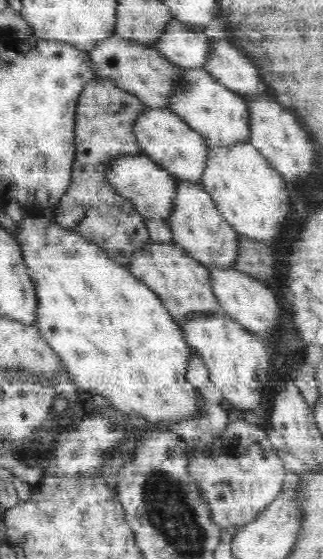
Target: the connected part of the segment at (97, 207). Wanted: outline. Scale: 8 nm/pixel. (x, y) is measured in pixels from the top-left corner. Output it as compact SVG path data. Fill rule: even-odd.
M112 78L89 81L77 105L74 157L68 190L54 208L60 228L96 244L112 261L128 268L135 257L153 243L146 218L130 199L118 194L109 182L113 165L121 157L144 155L136 137L136 123L150 108L134 93L124 90Z

